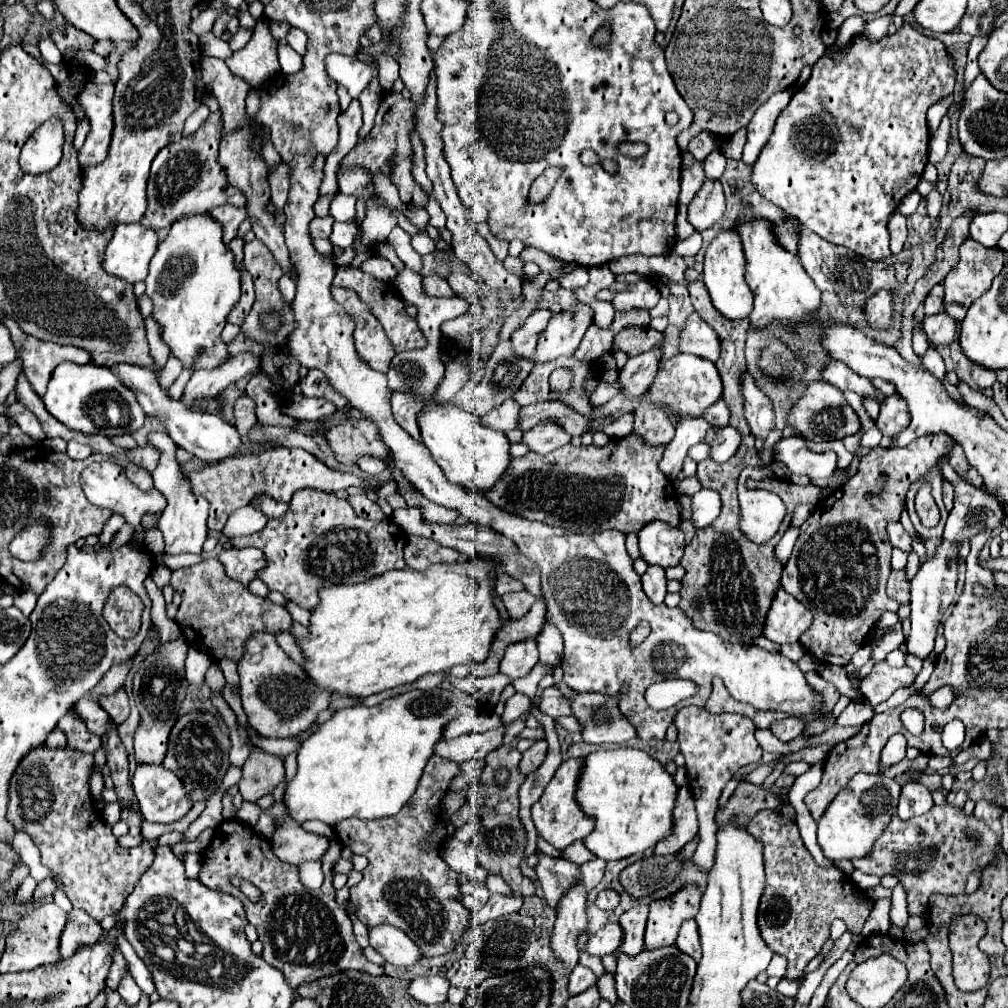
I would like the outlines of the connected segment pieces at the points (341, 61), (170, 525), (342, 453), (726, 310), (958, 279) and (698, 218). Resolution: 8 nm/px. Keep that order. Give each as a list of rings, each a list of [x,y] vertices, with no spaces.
[[[326,56],[326,72],[328,72],[328,76],[330,76],[338,86],[344,86],[352,98],[358,98],[360,92],[368,86],[368,82],[370,82],[372,76],[374,76],[374,70],[372,70],[372,68],[378,68],[378,66],[376,66],[376,60],[374,60],[374,66],[366,66],[366,64],[362,64],[360,60],[356,60],[356,58]]]
[[[152,432],[150,434],[150,444],[154,444],[162,454],[158,468],[152,472],[152,480],[154,480],[154,486],[168,500],[168,506],[164,508],[164,512],[162,512],[162,516],[158,520],[158,530],[164,536],[164,552],[166,554],[182,554],[182,552],[200,554],[202,544],[208,538],[208,528],[206,528],[208,502],[202,496],[192,494],[188,478],[182,476],[180,462],[176,460],[176,444],[172,442],[172,438],[168,434],[162,434],[162,432]]]
[[[350,418],[348,424],[340,424],[326,432],[328,446],[334,458],[342,464],[356,464],[362,456],[372,456],[382,462],[392,464],[392,454],[388,446],[382,442],[380,430],[376,424],[368,420]]]
[[[732,230],[720,232],[706,250],[704,284],[710,292],[714,308],[728,320],[742,320],[752,312],[752,292],[744,282],[744,274],[746,274],[746,258],[738,234]]]
[[[968,238],[960,246],[958,266],[944,280],[944,288],[946,288],[944,310],[948,312],[948,316],[952,316],[954,320],[964,320],[972,302],[978,300],[984,292],[988,292],[992,280],[1000,274],[1002,266],[1004,266],[1004,252],[1000,248],[980,248],[980,244],[976,244],[972,238]]]
[[[706,180],[704,186],[694,196],[694,200],[688,204],[688,222],[698,232],[702,232],[710,228],[714,222],[718,222],[724,210],[726,210],[726,204],[724,204],[722,184]]]

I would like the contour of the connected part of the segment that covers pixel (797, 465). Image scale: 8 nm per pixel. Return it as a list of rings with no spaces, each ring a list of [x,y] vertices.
[[[798,436],[780,438],[774,444],[772,459],[782,462],[792,474],[806,474],[808,478],[828,478],[836,468],[836,454],[814,454]]]

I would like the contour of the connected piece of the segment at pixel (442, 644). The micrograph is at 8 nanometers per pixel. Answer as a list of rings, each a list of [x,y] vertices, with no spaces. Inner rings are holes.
[[[466,560],[456,564],[434,564],[424,572],[412,568],[384,572],[360,584],[336,584],[318,590],[320,602],[312,610],[308,636],[298,638],[296,644],[304,654],[304,672],[314,682],[338,696],[366,698],[382,690],[410,684],[424,674],[450,670],[456,664],[482,662],[488,656],[492,636],[502,624],[502,616],[490,598],[492,568],[480,560]]]

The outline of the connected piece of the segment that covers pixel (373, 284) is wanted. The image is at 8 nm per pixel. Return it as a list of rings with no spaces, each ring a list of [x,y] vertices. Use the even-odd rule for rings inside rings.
[[[340,266],[336,268],[336,276],[334,276],[334,286],[338,288],[348,288],[348,290],[354,290],[360,298],[360,302],[364,302],[368,306],[368,310],[372,312],[372,316],[378,318],[378,322],[382,324],[390,344],[394,346],[394,352],[400,354],[404,350],[418,350],[418,348],[424,348],[426,346],[426,338],[422,334],[422,330],[418,328],[418,324],[408,318],[402,310],[402,300],[400,296],[394,292],[392,284],[386,284],[386,282],[380,282],[376,278],[372,278],[370,274],[362,272],[360,268],[348,268],[348,266]]]

